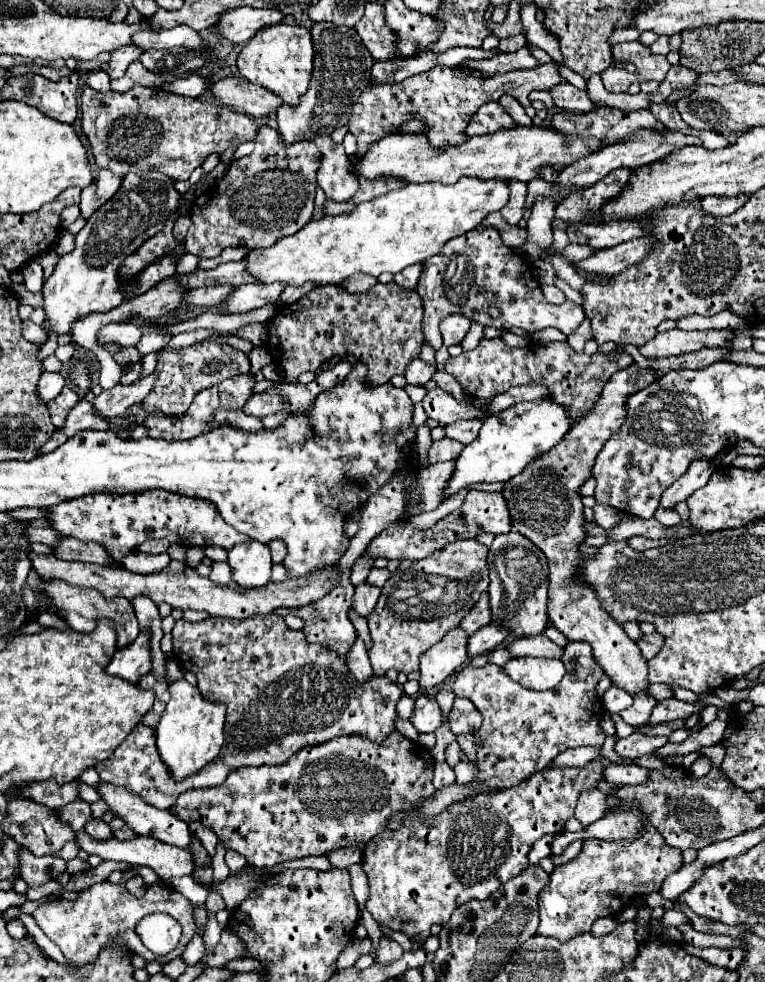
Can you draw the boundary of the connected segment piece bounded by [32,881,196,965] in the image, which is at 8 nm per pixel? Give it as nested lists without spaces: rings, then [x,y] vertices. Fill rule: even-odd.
[[[102,881],[102,883],[96,883],[88,889],[84,889],[80,893],[80,897],[76,901],[68,901],[68,899],[60,899],[60,901],[50,901],[50,903],[42,903],[34,913],[32,917],[36,917],[36,923],[40,925],[40,929],[50,937],[50,941],[54,941],[60,951],[64,953],[64,957],[68,957],[68,961],[76,963],[76,965],[84,965],[84,963],[92,963],[100,949],[110,941],[110,939],[120,939],[122,945],[130,947],[132,953],[144,957],[146,961],[160,961],[160,963],[168,963],[172,961],[174,957],[180,957],[184,947],[188,945],[188,941],[192,939],[194,935],[194,917],[192,917],[192,905],[190,901],[180,895],[178,891],[170,889],[168,885],[150,885],[146,889],[146,895],[144,897],[134,897],[126,891],[124,885],[118,885],[118,883],[112,883],[112,881]],[[150,913],[168,913],[172,915],[180,925],[182,925],[182,939],[178,943],[178,947],[168,953],[168,955],[154,955],[150,953],[144,943],[140,941],[138,933],[134,931],[138,921],[144,917],[144,915],[150,915]]]

